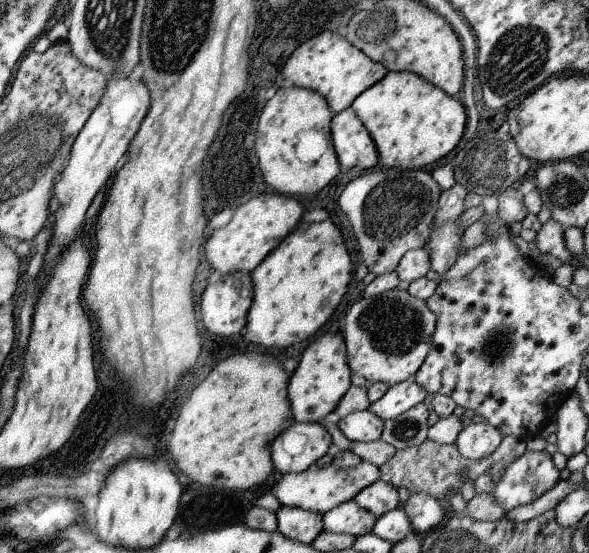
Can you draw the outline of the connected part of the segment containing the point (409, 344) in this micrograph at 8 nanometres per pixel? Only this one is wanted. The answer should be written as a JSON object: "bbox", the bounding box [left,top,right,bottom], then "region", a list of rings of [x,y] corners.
{"bbox":[343,288,436,386],"region":[[[396,288],[357,301],[349,309],[349,315],[345,315],[343,327],[351,372],[365,377],[368,384],[379,382],[391,386],[411,379],[431,350],[435,329],[436,316],[425,301],[412,297],[408,291]]]}

